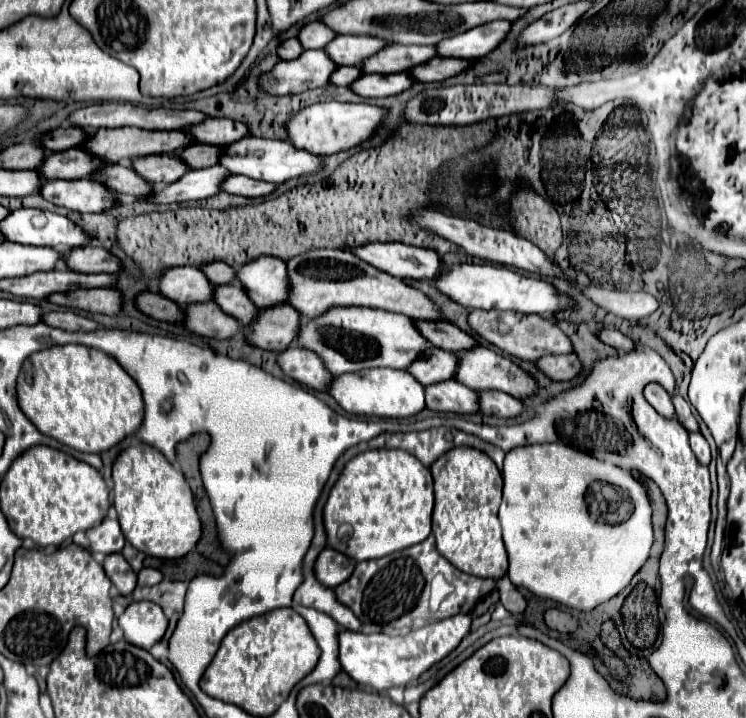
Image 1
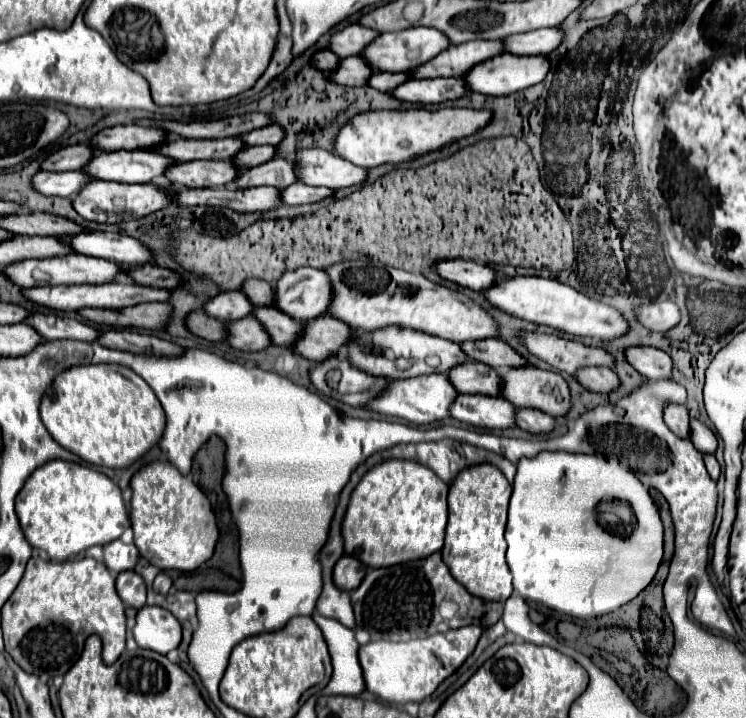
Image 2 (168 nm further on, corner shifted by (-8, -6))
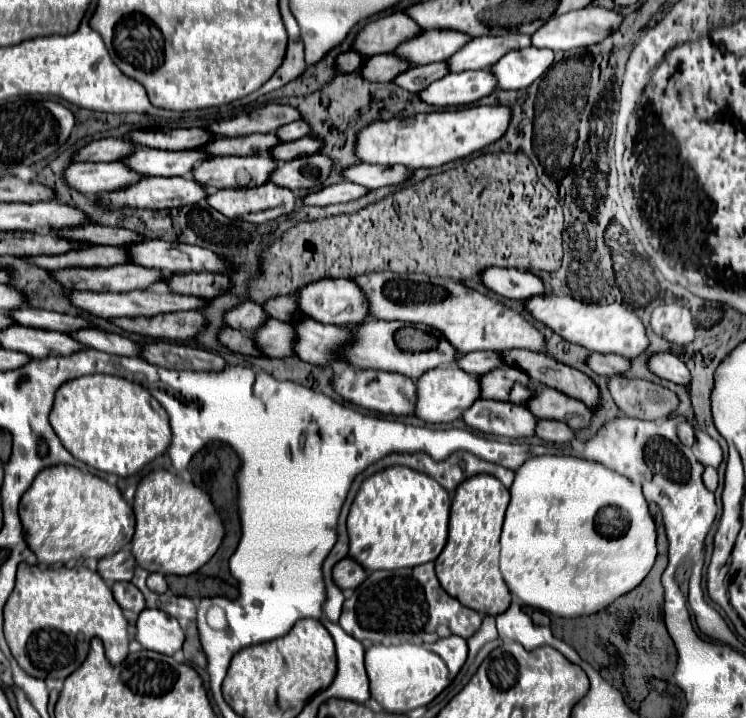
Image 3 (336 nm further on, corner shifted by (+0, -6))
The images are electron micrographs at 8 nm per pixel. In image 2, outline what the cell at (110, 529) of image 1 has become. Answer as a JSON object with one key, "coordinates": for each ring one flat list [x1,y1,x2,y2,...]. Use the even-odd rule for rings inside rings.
{"coordinates":[[115,540,113,544,103,546,103,552,105,552,105,566,113,574,133,570,139,560,139,552,135,544,123,544,121,540]]}

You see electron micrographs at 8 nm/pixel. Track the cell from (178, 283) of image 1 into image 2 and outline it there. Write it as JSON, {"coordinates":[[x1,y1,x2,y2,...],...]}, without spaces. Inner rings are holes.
{"coordinates":[[221,292,213,300,205,304,205,312,213,318,219,318,223,322,235,322,253,312,253,304,243,292]]}

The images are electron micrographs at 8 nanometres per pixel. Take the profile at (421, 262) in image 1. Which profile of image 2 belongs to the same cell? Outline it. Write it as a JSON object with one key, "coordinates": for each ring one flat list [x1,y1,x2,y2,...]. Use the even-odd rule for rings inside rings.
{"coordinates":[[445,260,437,264,435,272,471,290,487,290,497,282,497,270,493,270,487,264,477,264,471,260]]}

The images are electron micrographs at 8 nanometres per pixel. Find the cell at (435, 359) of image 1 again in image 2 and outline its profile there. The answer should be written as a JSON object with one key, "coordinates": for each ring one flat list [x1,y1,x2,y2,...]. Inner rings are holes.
{"coordinates":[[467,362,455,366,449,372,453,386,463,394,487,394,487,396,501,396,501,376,495,368,483,362]]}

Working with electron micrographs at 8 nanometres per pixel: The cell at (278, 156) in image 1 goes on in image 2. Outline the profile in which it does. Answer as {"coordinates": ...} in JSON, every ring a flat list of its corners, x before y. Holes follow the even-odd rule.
{"coordinates":[[321,148,301,150,295,154,295,160,299,180,309,186,327,186,327,188,359,186,367,180,369,174,367,168,355,166,343,160,341,156]]}

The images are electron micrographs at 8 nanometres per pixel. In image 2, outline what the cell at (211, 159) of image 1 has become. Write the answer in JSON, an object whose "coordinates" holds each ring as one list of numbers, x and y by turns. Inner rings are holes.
{"coordinates":[[249,146,245,150,241,150,233,162,239,168,253,168,259,164,265,164,269,160,273,160,277,156,277,148,275,146]]}

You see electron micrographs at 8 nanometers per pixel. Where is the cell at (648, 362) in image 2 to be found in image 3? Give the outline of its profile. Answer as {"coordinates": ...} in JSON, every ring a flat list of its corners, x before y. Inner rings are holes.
{"coordinates":[[671,352,651,354,647,360,647,368,661,380,671,380,675,384,689,384,689,370]]}

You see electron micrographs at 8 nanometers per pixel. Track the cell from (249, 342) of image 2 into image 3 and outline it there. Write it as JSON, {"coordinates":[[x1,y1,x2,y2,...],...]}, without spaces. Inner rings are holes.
{"coordinates":[[267,318,253,334,255,346,269,358,293,356,293,326]]}

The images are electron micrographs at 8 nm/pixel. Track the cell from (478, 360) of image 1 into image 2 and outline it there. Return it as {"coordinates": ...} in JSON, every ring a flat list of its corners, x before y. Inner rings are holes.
{"coordinates":[[511,368,503,376,503,398,511,400,517,408,535,408,551,416,565,416,571,410,571,394,569,386,557,372,547,372,539,368]]}

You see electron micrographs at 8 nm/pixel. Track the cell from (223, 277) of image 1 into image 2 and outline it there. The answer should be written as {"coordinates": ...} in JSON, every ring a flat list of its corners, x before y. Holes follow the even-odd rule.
{"coordinates":[[247,280,243,292,255,306,275,306,275,290,269,282,263,280]]}

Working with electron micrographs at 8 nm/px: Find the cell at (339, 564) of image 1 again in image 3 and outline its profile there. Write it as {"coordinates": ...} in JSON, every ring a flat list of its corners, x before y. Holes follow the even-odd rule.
{"coordinates":[[343,558,333,568,333,580,341,590,357,588,357,584,365,580,365,570,353,558]]}

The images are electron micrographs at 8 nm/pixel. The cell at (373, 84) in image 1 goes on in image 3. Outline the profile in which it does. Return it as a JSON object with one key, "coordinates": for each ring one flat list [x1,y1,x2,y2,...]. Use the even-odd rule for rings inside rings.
{"coordinates":[[485,70,447,74,419,92,419,98,433,106,461,106,477,102,495,90,493,74]]}

